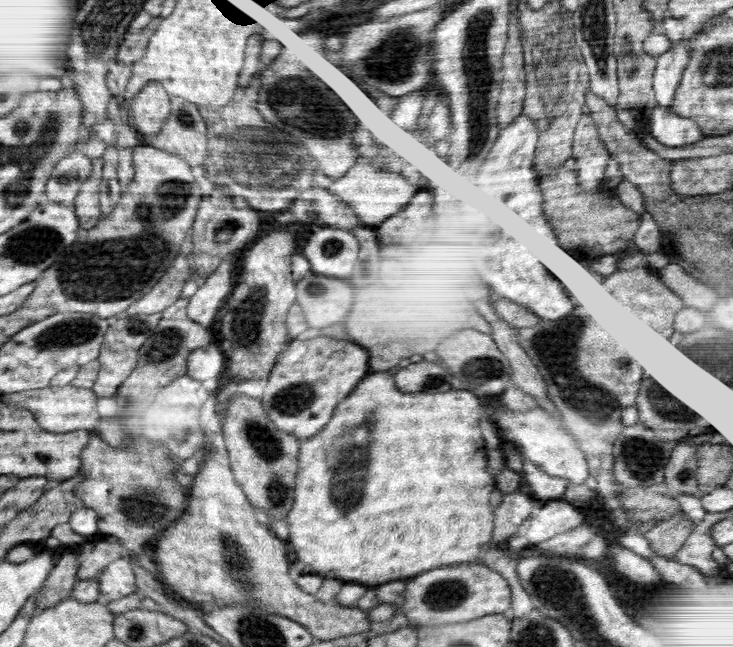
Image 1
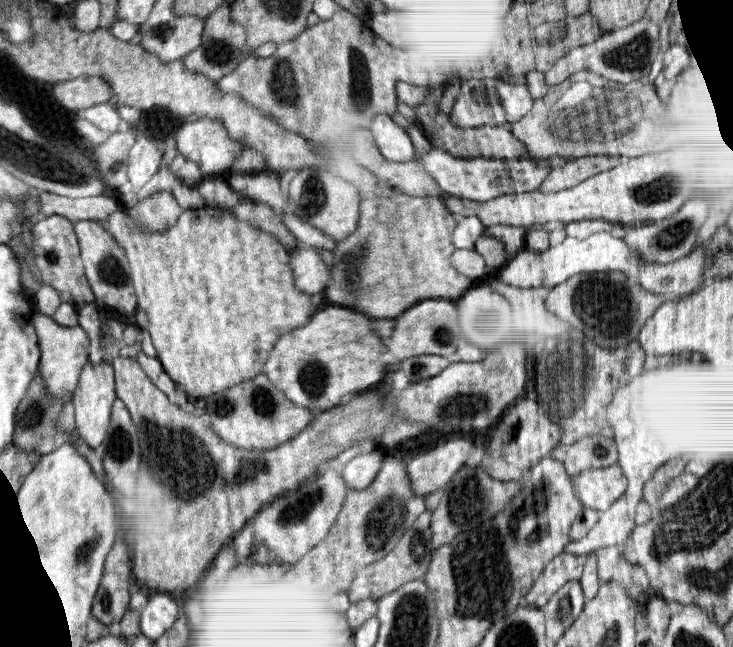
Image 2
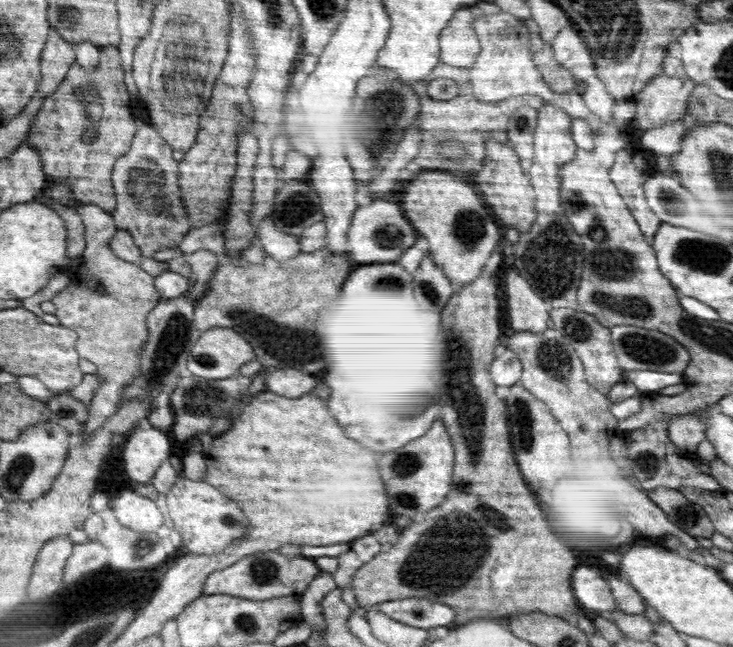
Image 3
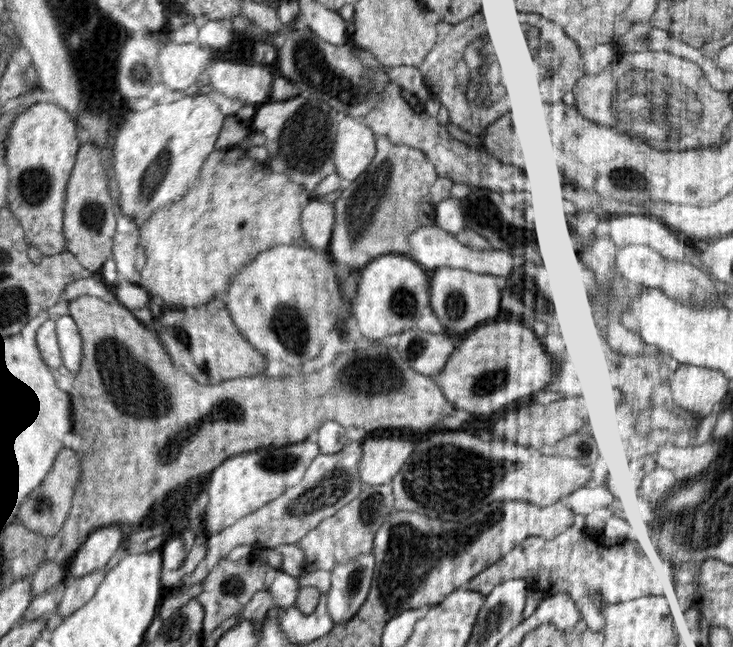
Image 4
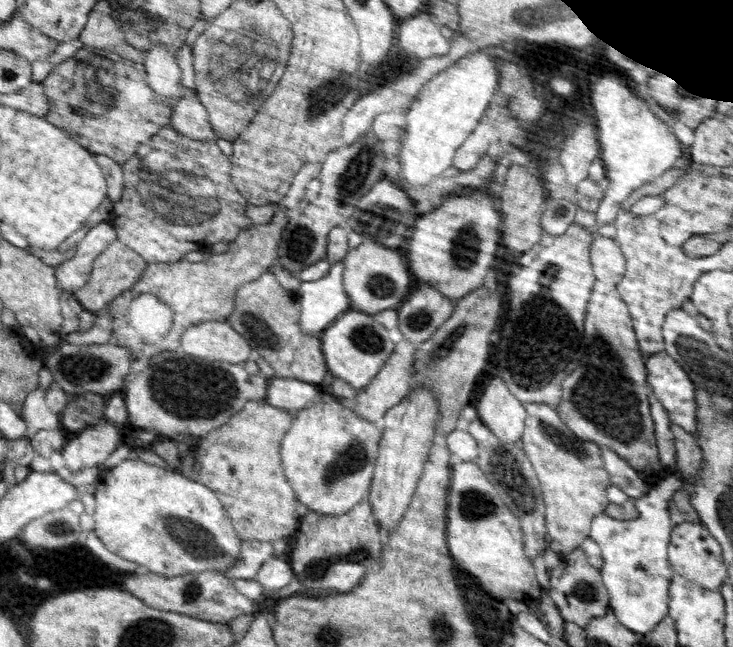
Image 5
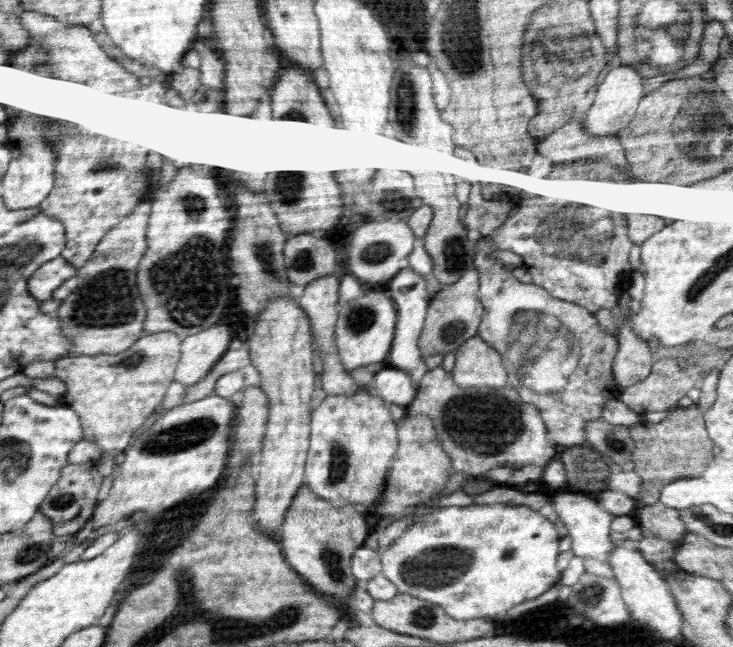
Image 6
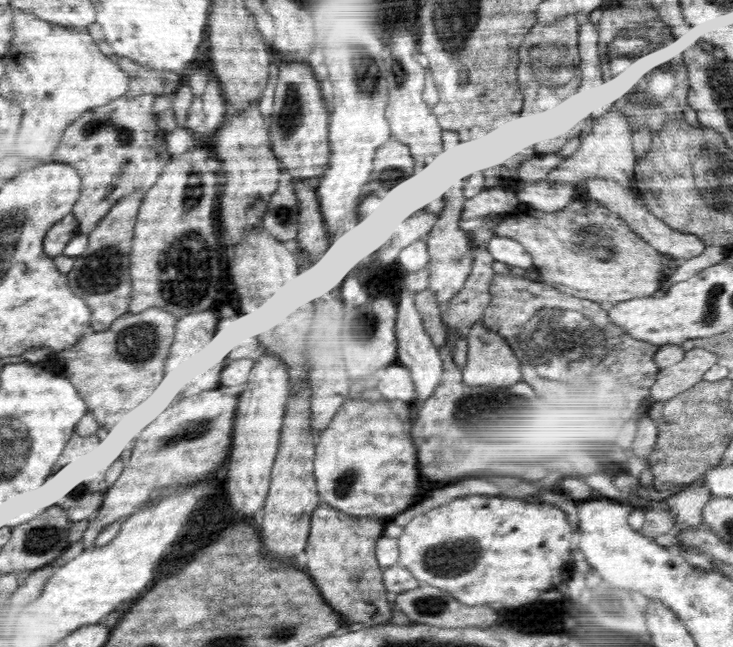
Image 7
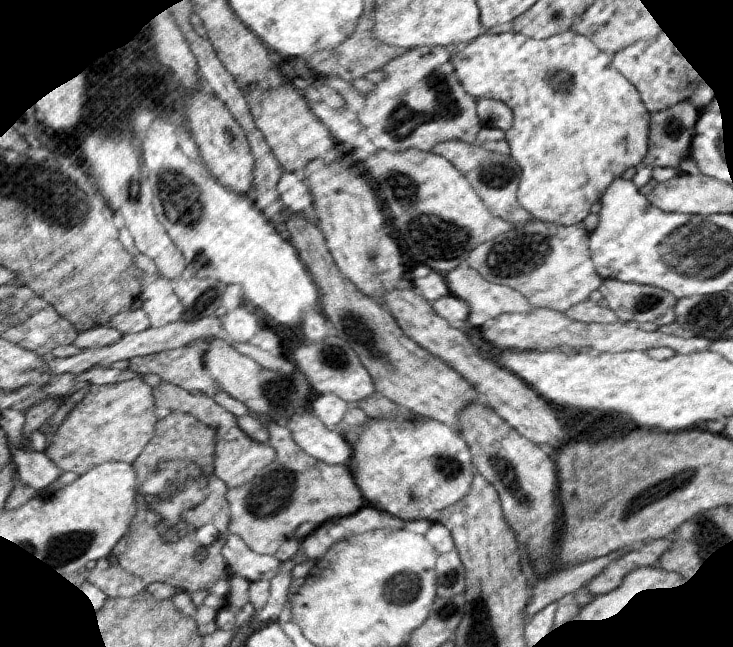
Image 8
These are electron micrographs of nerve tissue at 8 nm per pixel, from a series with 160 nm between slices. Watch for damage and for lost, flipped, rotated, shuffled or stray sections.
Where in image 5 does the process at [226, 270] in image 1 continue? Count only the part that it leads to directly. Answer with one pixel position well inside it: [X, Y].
[503, 414]

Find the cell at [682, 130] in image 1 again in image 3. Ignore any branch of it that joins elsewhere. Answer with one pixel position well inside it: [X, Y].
[20, 178]

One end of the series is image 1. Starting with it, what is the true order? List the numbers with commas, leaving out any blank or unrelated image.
1, 2, 3, 4, 5, 6, 7, 8

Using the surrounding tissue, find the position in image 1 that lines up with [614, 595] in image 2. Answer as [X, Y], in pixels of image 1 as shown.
[55, 124]

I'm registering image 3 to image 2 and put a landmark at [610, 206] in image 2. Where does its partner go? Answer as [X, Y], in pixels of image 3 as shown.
[277, 82]

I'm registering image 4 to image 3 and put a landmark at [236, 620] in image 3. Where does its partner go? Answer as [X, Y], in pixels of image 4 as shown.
[49, 175]

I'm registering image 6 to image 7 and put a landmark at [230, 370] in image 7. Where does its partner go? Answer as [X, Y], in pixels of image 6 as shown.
[221, 377]

